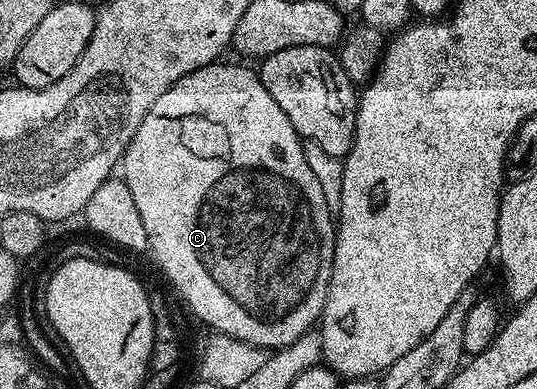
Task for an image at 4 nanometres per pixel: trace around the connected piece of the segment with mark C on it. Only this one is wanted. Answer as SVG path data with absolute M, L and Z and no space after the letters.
M216 61L205 65L185 77L181 77L165 93L161 93L161 97L157 100L157 105L153 105L153 109L149 109L149 113L145 113L145 121L141 121L137 133L133 133L133 137L125 149L121 160L121 178L123 182L129 185L129 193L133 193L133 202L137 205L137 213L141 213L141 225L145 225L149 255L155 258L156 265L167 274L168 281L179 290L179 295L187 302L188 309L191 310L205 326L211 327L207 329L221 335L228 335L234 339L240 339L254 347L265 347L268 349L274 349L274 347L291 347L314 325L314 323L316 326L316 324L322 320L323 306L327 300L327 290L329 289L331 270L333 269L337 223L333 218L333 212L329 209L329 205L325 201L325 193L321 193L321 185L317 182L317 177L309 170L309 161L305 161L305 149L303 148L304 140L300 139L297 129L293 129L293 124L289 122L289 117L285 117L285 112L281 110L281 105L277 105L277 101L273 101L273 96L269 93L269 89L265 89L265 85L259 80L258 74L256 74L252 68L250 71L247 67L238 67L235 63L223 62L224 61Z

